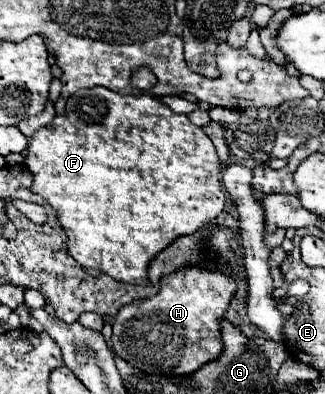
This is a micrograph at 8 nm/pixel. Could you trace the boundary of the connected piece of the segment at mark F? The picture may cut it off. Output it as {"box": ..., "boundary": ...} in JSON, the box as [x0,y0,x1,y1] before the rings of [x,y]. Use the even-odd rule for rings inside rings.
{"box":[26,87,226,285],"boundary":[[[104,87],[78,89],[72,97],[68,97],[64,115],[56,115],[50,125],[38,129],[30,137],[28,149],[30,149],[30,153],[26,157],[26,167],[30,169],[30,173],[34,177],[32,193],[42,195],[52,205],[52,209],[58,213],[58,221],[68,235],[70,255],[76,259],[78,265],[82,265],[92,275],[106,273],[106,275],[114,277],[116,281],[124,281],[124,283],[132,283],[132,285],[148,285],[146,275],[148,275],[148,265],[154,259],[154,255],[158,255],[162,249],[166,249],[174,239],[178,239],[182,235],[196,233],[200,227],[214,221],[226,207],[226,191],[222,191],[220,163],[218,163],[218,155],[216,155],[212,141],[208,139],[208,135],[200,127],[192,125],[186,115],[172,113],[158,97],[120,95],[120,93],[104,89]]]}

